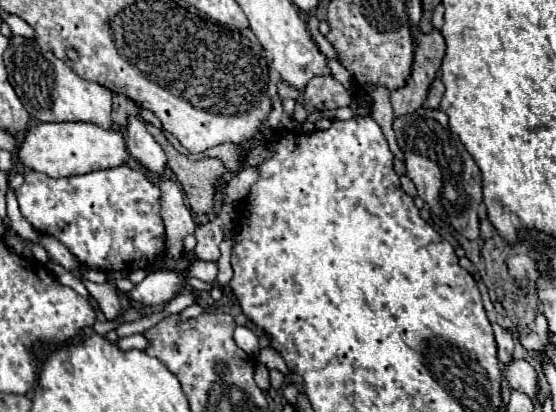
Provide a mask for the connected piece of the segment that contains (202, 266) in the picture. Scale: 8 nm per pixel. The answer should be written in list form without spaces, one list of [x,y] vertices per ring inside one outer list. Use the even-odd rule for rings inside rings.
[[[196,261],[188,267],[188,275],[190,277],[198,277],[206,283],[214,283],[216,275],[218,275],[218,265],[216,263],[208,263],[208,261]]]

